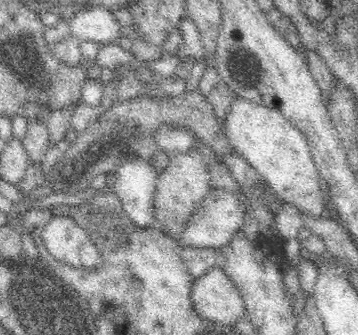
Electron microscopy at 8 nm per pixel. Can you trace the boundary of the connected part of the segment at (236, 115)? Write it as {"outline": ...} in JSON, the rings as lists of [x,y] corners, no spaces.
{"outline":[[[233,99],[226,112],[224,129],[231,151],[256,170],[258,177],[284,202],[296,204],[303,217],[322,219],[328,216],[324,209],[327,193],[319,178],[310,146],[301,130],[286,120],[280,112],[255,105],[250,101]]]}

